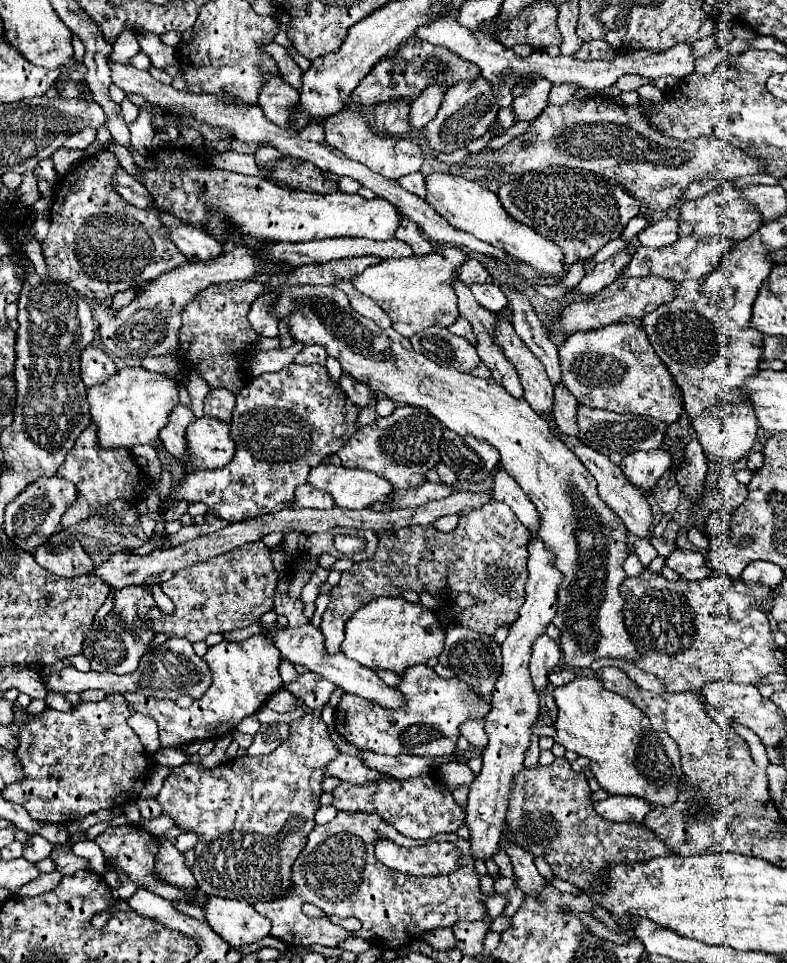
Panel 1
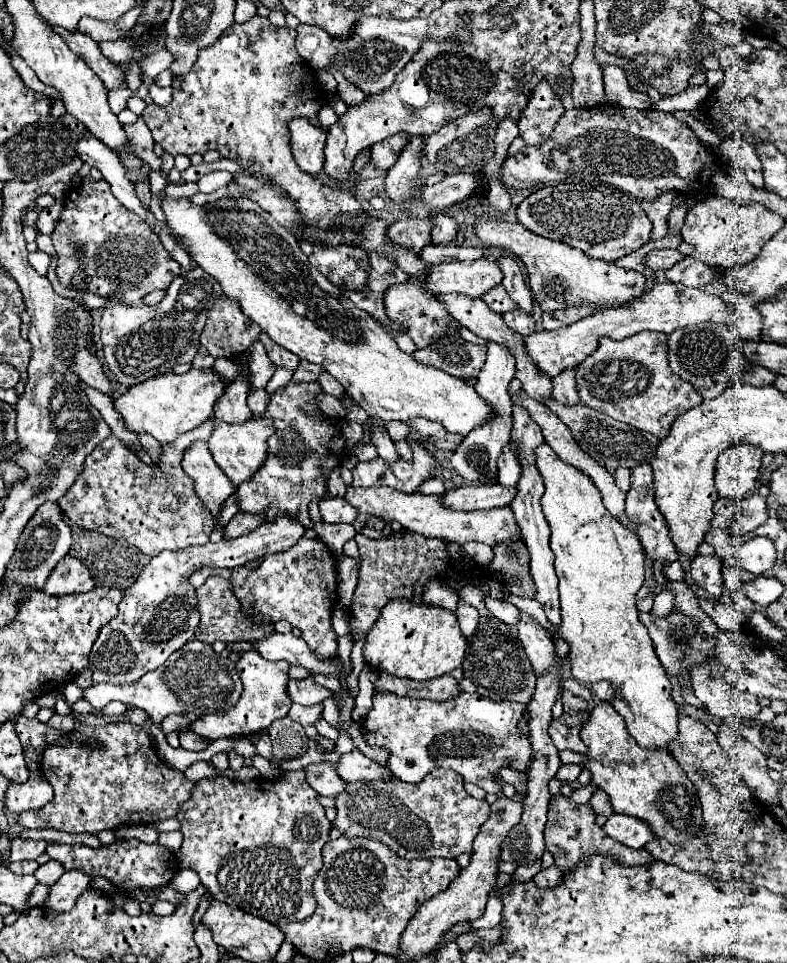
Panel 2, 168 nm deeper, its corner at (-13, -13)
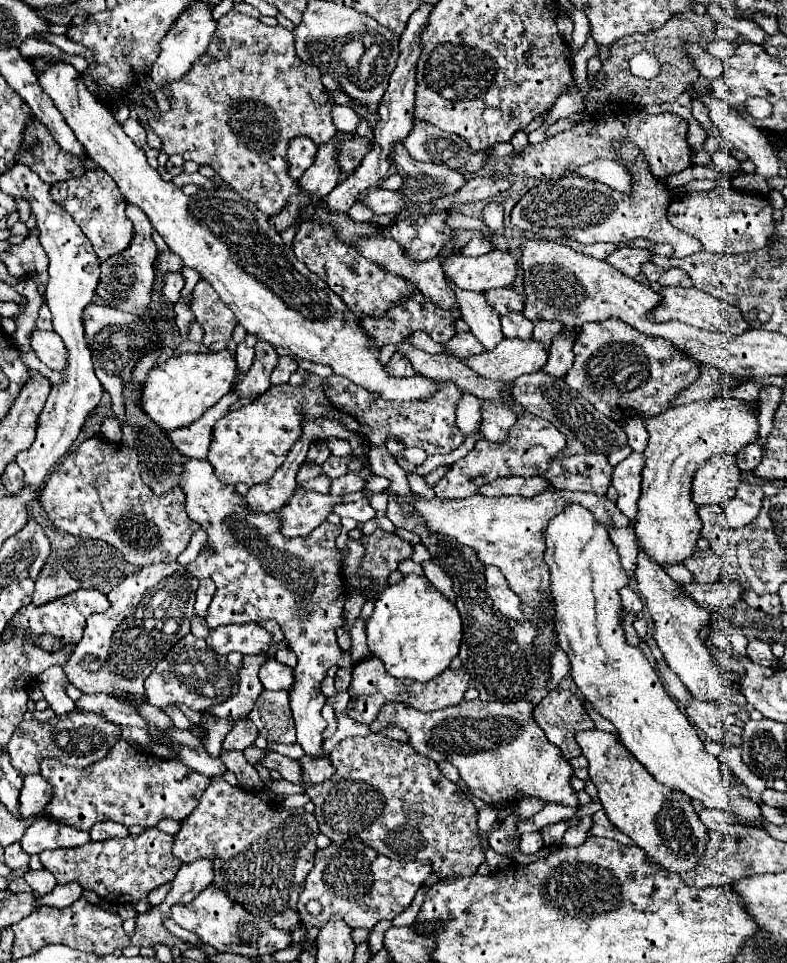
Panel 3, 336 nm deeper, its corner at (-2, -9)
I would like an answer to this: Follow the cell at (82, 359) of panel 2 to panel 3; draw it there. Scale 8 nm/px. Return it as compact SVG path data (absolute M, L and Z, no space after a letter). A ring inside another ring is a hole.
M34 329L30 335L30 347L38 355L38 359L50 369L60 371L66 367L66 347L54 331Z

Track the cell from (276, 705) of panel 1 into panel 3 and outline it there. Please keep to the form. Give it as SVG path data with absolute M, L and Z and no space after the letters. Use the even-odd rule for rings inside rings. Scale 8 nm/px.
M188 459L186 469L182 473L182 491L186 493L186 513L192 521L196 521L208 535L208 549L202 551L194 563L186 569L196 579L212 579L216 583L216 595L208 607L206 621L208 627L220 627L230 623L262 623L276 621L286 637L288 647L296 653L298 665L294 667L294 685L290 689L290 709L296 721L298 745L310 757L326 757L322 749L322 731L326 729L326 721L320 715L326 697L320 691L320 683L326 677L328 669L336 663L342 667L352 667L352 659L344 653L336 643L336 629L344 625L344 601L346 587L342 579L342 553L336 547L336 537L340 535L342 525L322 523L314 533L306 537L284 537L280 533L282 517L278 511L274 513L254 513L248 509L246 499L236 491L234 485L226 485L214 477L214 469L208 461Z

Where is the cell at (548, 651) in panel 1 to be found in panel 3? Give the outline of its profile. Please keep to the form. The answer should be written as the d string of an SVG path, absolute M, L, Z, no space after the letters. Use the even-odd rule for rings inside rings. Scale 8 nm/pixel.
M484 565L484 577L486 577L486 583L488 583L486 591L488 591L492 603L500 609L500 613L514 619L514 621L520 621L520 623L526 621L526 617L522 617L518 595L510 591L500 569L494 567L494 565Z

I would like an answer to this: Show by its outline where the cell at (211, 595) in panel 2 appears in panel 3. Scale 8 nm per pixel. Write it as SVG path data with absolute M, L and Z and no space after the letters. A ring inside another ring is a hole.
M202 579L202 581L200 581L200 587L198 587L198 591L196 591L196 605L194 605L198 615L206 615L206 609L208 609L208 605L210 605L214 593L216 593L214 581Z

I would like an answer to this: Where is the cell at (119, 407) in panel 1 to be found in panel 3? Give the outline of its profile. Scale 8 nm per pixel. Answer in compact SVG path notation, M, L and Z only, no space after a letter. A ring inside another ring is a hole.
M228 349L208 353L182 353L170 357L166 363L154 367L148 373L148 381L142 391L142 409L162 429L172 431L200 419L206 409L216 405L226 393L232 391L238 377L238 365L234 353Z

